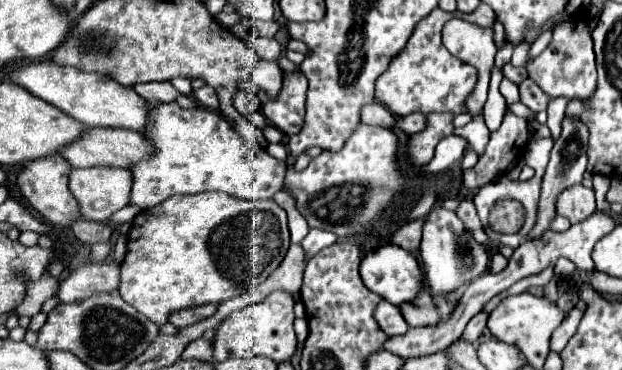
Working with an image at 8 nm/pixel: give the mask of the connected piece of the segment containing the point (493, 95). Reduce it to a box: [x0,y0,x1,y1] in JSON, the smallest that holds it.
[483,67,505,133]

